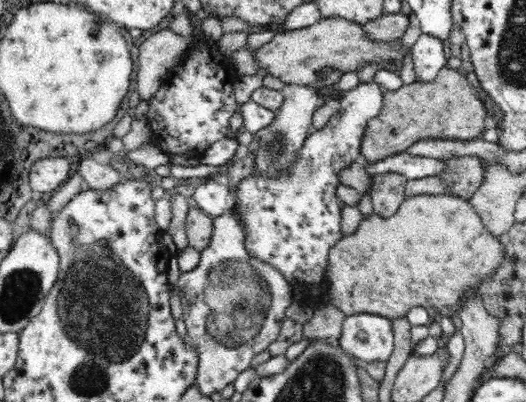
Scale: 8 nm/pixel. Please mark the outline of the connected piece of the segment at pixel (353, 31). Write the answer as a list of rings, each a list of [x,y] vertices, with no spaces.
[[[322,18],[314,26],[304,30],[282,30],[276,36],[256,50],[256,62],[266,74],[282,80],[284,84],[296,86],[314,86],[314,82],[322,80],[326,68],[344,72],[356,72],[362,64],[380,64],[380,62],[396,62],[402,68],[402,58],[410,54],[410,48],[402,46],[400,42],[378,42],[370,38],[362,24],[350,22],[346,18]]]

